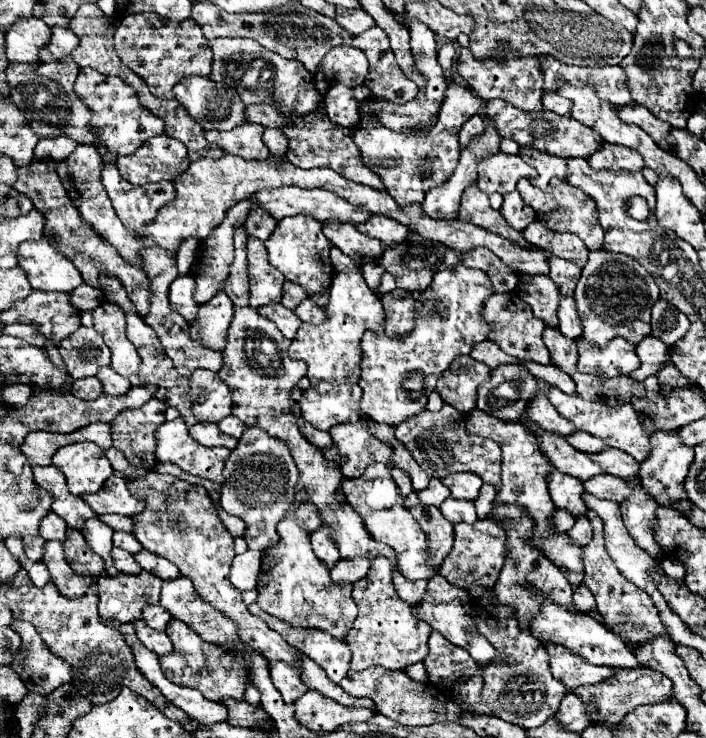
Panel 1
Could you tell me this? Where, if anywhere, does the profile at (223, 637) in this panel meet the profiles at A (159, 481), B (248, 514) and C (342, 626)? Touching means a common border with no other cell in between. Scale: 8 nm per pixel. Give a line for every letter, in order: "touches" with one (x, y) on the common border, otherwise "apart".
A: touches (214, 607)
B: apart
C: apart

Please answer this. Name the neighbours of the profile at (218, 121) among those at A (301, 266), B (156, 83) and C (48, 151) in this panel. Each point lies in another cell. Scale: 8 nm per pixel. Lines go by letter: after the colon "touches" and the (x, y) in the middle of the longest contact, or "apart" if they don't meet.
A: apart
B: touches (183, 78)
C: apart

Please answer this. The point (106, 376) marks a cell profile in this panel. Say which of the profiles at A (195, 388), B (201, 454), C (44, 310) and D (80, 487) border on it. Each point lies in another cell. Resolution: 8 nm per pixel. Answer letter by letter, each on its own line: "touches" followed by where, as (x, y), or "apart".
A: apart
B: apart
C: apart
D: apart

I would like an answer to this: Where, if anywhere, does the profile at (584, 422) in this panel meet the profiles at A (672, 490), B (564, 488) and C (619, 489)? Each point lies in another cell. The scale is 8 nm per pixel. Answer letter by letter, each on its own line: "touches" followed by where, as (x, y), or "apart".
A: touches (650, 450)
B: apart
C: apart

